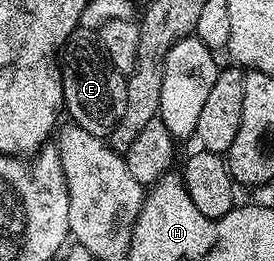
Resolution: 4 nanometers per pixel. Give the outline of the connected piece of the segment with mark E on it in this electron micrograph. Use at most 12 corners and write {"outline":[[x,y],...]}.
{"outline":[[92,30],[59,52],[68,118],[107,137],[127,109],[126,76]]}

